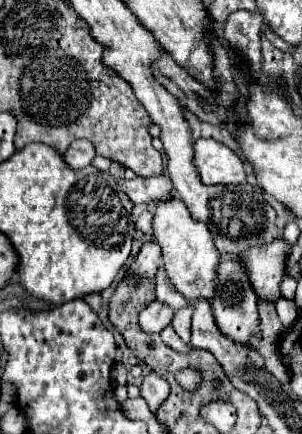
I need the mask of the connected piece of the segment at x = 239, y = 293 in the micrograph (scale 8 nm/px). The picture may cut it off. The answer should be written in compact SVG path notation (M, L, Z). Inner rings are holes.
M223 255L223 263L219 265L219 283L215 285L215 299L211 301L211 309L219 329L235 343L249 343L251 333L257 331L257 301L259 299L249 285L243 263L229 255Z

